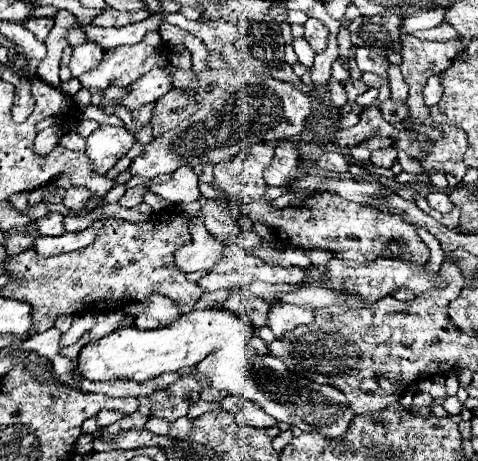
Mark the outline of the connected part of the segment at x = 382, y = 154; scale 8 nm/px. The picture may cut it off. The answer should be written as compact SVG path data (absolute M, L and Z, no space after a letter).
M390 146L390 148L384 148L384 150L374 150L372 156L370 156L370 162L374 166L380 166L380 168L390 168L394 158L396 158L396 150Z

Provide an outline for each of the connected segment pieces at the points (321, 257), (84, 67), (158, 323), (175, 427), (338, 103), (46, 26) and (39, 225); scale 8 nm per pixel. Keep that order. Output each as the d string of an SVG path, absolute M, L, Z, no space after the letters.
M320 249L306 250L305 254L307 255L312 264L316 264L316 266L318 266L320 272L324 272L328 260L334 257L334 254L332 252Z
M86 42L78 48L74 48L72 50L72 60L70 60L72 78L78 78L80 74L98 68L102 58L104 58L104 50L100 46L96 46L94 42Z
M150 296L146 312L136 316L136 326L138 328L162 328L178 320L180 314L182 314L180 308L170 298Z
M188 416L174 420L172 426L170 426L170 436L180 438L180 440L186 438L186 436L190 436L190 432L192 432L192 420Z
M330 78L330 98L332 98L332 104L334 104L336 108L342 108L342 106L346 104L344 86L342 86L338 80L334 80L334 78Z
M34 18L34 20L28 20L24 24L40 42L44 42L48 38L48 32L52 30L54 26L54 20L52 18Z
M50 212L50 214L42 216L42 218L38 218L34 222L38 236L60 236L64 232L62 220L64 220L64 216L58 214L58 212Z

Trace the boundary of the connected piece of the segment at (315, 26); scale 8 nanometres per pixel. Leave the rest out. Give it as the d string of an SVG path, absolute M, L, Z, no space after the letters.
M308 18L308 22L304 24L304 38L308 40L308 44L314 52L322 52L326 48L328 30L324 28L324 24L320 20Z

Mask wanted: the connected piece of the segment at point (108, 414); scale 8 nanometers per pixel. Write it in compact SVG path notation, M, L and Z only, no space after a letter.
M102 410L98 416L96 416L96 420L98 420L98 426L110 426L110 424L114 424L116 420L120 420L120 418L124 418L126 414L124 412L118 412L118 410Z

